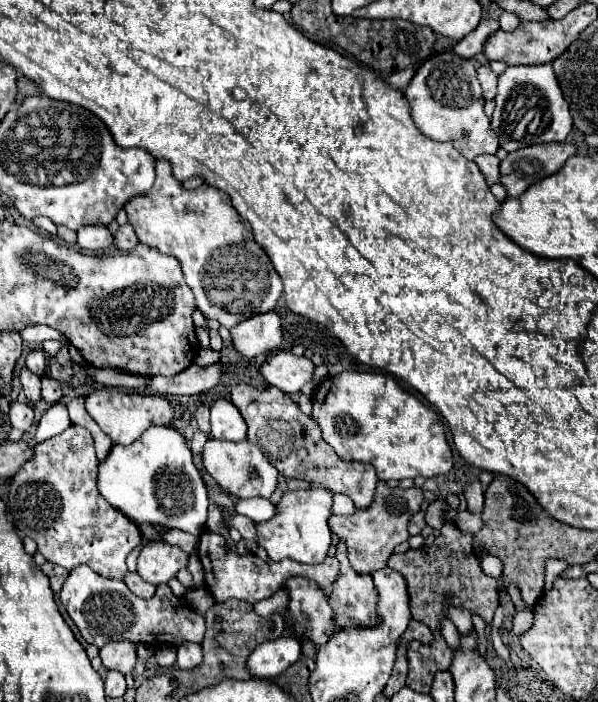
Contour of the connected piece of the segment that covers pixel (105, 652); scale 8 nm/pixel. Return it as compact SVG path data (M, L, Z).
M109 642L101 648L99 656L107 668L119 670L121 674L131 674L137 660L135 650L137 650L135 642Z

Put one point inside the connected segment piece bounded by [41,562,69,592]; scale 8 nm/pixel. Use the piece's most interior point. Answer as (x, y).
(57, 575)

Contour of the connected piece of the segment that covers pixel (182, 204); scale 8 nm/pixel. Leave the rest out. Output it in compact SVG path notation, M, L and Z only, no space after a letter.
M157 160L155 170L157 170L157 180L149 190L149 194L137 194L125 204L129 224L135 228L139 242L149 244L161 250L163 254L171 254L181 262L185 282L193 290L197 310L201 310L205 318L217 320L221 326L231 330L233 326L237 326L237 322L243 322L245 318L271 312L279 296L283 294L283 282L277 270L273 270L273 262L269 262L265 250L257 246L253 232L249 230L249 222L245 222L245 218L241 218L241 214L237 214L237 210L229 206L229 196L205 184L195 190L185 190L183 184L173 178L169 162Z

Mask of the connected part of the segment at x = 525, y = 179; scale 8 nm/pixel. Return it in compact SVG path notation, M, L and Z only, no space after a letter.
M571 142L537 144L511 152L501 162L501 184L507 188L507 196L523 194L531 184L561 170L565 160L575 154L577 146Z

